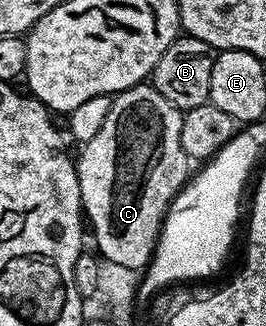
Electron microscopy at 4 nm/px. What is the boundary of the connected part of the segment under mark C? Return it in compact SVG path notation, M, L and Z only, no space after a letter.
M144 81L112 98L105 125L93 141L82 144L83 152L77 155L79 188L85 219L90 230L95 230L102 258L129 265L129 269L143 269L150 264L163 220L189 179L189 160L181 145L182 124L179 108Z

